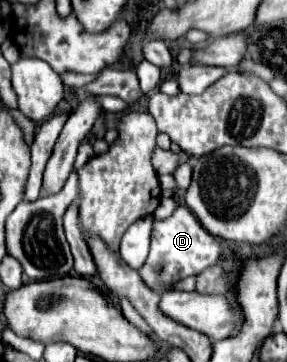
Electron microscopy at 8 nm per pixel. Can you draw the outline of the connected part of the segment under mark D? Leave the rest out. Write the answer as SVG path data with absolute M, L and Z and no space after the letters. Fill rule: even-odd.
M178 204L172 216L164 220L152 220L150 254L148 254L146 264L140 270L140 276L152 290L162 294L168 290L168 284L200 274L208 266L216 264L220 254L222 254L220 242L212 234L208 234L208 230L204 230L200 220L188 210L188 206Z

